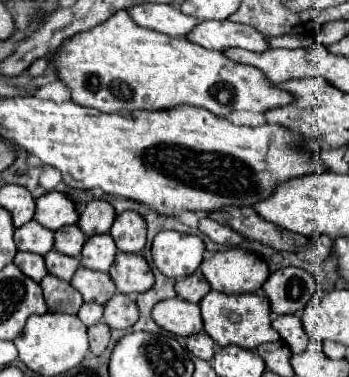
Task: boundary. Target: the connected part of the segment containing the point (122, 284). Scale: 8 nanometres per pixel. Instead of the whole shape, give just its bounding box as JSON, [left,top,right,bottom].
[110,253,154,295]

